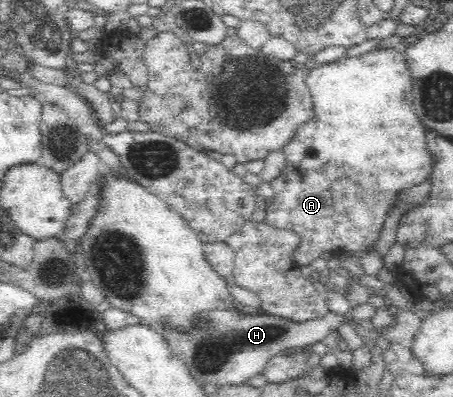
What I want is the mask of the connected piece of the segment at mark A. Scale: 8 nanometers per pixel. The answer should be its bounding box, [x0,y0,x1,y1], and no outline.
[263,47,433,266]

